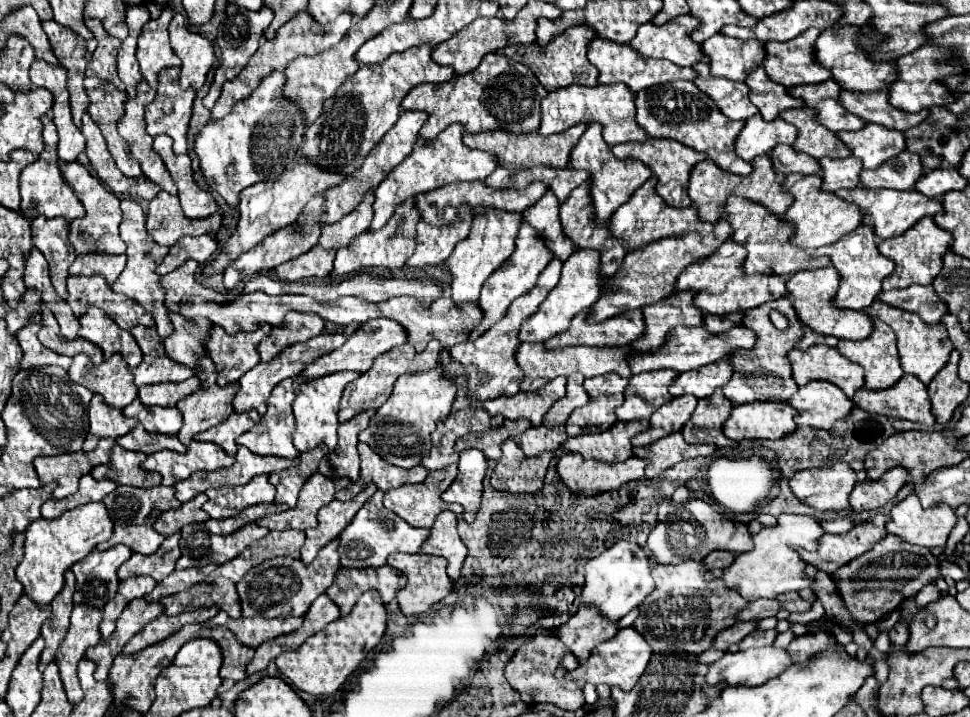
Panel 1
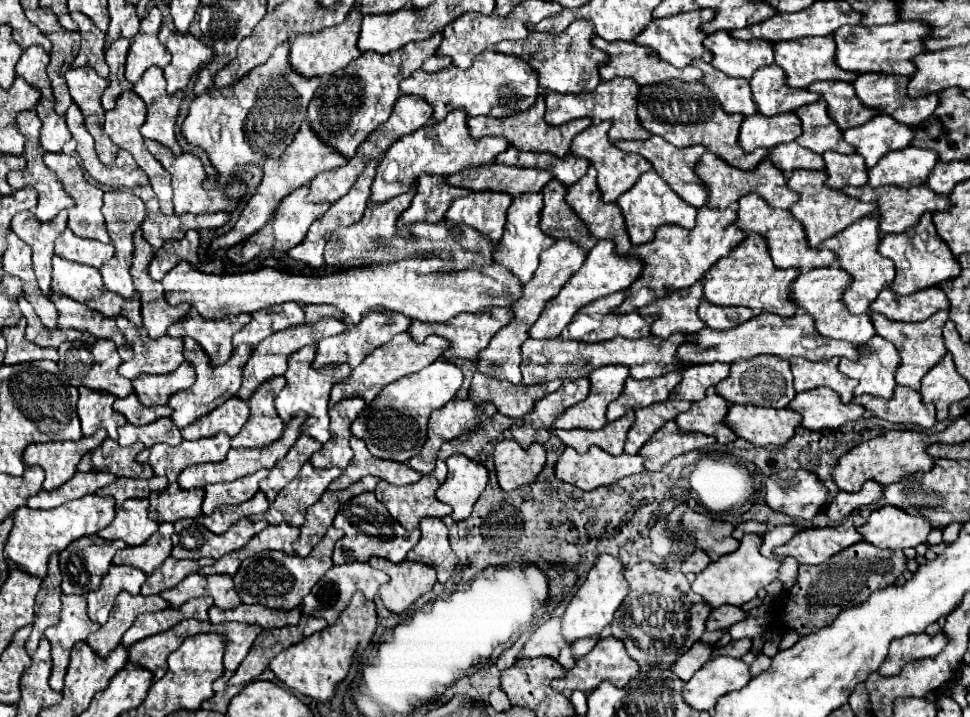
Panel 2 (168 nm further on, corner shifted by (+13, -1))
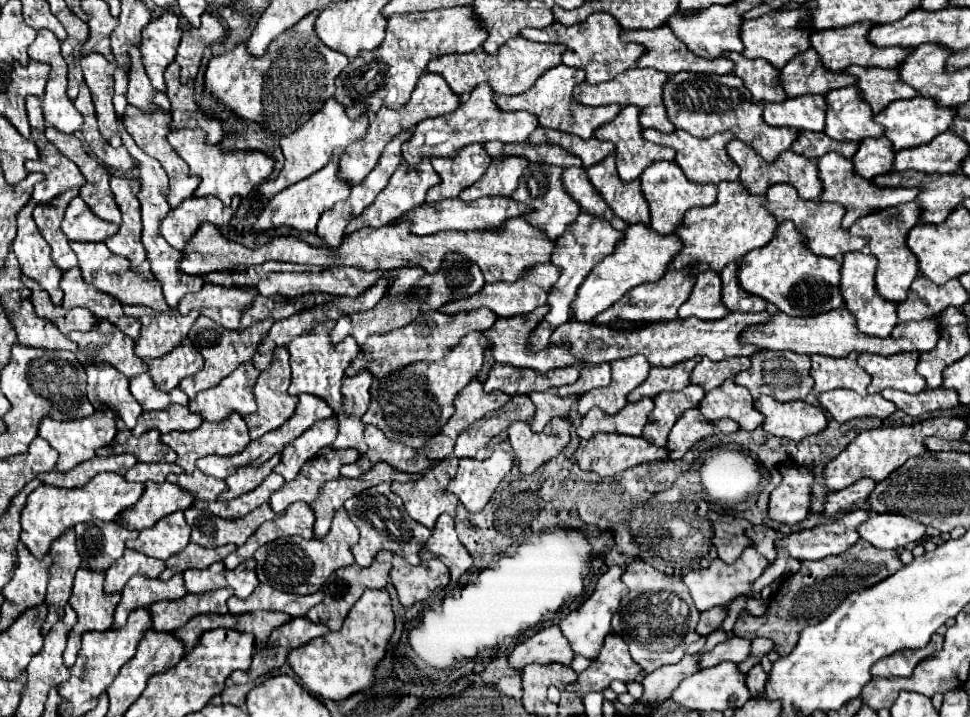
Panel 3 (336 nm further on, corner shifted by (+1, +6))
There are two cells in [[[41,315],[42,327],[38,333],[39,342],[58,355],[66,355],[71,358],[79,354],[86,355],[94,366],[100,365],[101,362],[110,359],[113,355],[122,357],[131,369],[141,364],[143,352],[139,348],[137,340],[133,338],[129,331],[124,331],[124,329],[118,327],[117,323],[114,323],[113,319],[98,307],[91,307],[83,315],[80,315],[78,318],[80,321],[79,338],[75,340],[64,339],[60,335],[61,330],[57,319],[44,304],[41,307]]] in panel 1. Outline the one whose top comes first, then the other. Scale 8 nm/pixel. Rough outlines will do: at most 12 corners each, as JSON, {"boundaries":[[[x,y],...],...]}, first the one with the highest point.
{"boundaries":[[[44,304],[39,342],[58,355],[103,362],[99,347],[87,339],[64,339],[57,319]],[[98,307],[78,318],[79,338],[99,347],[103,360],[119,355],[128,367],[143,352]]]}

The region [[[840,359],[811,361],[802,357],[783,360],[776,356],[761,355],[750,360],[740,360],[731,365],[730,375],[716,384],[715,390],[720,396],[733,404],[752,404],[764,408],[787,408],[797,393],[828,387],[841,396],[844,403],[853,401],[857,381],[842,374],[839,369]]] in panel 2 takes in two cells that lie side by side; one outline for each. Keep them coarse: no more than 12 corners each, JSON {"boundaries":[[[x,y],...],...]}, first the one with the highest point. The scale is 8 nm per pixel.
{"boundaries":[[[790,361],[734,362],[715,390],[729,405],[777,409],[797,394]],[[840,359],[789,361],[797,393],[828,387],[844,403],[857,381],[840,372]]]}

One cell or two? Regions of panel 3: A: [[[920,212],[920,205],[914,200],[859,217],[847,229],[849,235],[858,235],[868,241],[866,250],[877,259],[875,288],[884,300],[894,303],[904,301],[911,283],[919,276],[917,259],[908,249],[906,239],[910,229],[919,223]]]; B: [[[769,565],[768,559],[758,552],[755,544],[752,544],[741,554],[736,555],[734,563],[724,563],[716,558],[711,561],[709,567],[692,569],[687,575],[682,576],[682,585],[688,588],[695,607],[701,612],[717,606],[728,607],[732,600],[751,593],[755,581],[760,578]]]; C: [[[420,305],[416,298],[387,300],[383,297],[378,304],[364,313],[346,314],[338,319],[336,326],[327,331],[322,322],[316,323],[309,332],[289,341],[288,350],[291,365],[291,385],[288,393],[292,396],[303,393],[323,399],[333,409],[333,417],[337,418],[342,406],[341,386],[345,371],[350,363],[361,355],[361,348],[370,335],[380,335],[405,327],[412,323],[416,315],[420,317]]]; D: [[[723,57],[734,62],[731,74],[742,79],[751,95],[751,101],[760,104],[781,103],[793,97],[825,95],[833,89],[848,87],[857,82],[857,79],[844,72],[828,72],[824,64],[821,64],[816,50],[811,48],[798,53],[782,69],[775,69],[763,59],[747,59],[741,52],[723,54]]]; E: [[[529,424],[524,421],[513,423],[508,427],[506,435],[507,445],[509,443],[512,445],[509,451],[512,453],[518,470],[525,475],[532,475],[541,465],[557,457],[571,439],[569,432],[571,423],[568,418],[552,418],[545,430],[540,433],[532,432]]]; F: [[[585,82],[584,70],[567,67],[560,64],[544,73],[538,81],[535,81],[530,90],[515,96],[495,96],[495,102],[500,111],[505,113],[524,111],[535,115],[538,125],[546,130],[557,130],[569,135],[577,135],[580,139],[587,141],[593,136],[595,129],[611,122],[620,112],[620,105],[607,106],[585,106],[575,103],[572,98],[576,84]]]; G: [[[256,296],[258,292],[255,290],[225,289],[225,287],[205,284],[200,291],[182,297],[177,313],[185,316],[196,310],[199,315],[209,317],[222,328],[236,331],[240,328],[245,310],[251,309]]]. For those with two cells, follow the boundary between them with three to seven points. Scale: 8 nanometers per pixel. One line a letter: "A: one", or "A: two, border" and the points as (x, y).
A: one
B: one
C: two, border (329, 332), (329, 339), (334, 344), (351, 336), (360, 348)
D: two, border (779, 69), (779, 85), (787, 98)
E: one
F: one
G: one

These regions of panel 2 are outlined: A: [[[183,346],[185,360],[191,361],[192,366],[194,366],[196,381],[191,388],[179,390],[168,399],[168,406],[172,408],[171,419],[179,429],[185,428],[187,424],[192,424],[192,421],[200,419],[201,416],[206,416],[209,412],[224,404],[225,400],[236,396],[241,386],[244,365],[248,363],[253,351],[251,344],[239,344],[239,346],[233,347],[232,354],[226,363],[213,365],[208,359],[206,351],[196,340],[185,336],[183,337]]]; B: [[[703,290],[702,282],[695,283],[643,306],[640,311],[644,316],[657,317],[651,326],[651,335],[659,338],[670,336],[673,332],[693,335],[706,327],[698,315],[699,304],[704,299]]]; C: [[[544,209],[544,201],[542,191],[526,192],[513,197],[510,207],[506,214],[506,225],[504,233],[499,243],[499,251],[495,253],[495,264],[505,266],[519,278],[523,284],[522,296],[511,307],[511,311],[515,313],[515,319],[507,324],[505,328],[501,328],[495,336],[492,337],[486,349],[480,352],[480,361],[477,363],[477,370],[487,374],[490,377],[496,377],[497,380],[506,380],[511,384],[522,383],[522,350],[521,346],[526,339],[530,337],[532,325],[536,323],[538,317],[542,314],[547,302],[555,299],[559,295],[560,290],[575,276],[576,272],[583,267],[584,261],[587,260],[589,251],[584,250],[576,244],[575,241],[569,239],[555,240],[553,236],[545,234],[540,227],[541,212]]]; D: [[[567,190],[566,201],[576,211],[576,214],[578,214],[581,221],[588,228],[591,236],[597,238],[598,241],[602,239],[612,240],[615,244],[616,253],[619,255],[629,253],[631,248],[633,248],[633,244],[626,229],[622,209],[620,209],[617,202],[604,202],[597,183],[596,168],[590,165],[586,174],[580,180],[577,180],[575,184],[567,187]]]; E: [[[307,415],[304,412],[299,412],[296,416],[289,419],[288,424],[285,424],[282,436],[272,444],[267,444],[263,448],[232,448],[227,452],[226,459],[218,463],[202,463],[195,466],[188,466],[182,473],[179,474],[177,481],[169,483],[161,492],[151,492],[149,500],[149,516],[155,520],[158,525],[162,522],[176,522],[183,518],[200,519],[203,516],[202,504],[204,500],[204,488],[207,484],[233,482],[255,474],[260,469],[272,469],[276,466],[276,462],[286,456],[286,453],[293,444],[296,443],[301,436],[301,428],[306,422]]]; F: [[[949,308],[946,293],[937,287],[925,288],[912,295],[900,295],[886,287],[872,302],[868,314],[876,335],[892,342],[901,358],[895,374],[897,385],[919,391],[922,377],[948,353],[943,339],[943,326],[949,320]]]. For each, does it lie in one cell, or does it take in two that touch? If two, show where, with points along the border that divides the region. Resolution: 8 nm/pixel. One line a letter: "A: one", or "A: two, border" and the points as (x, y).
A: one
B: one
C: two, border (555, 240), (538, 256), (538, 265), (533, 272), (533, 276), (523, 285)
D: one
E: two, border (177, 481), (183, 488), (203, 488)
F: two, border (948, 310), (938, 310), (919, 322), (896, 322), (876, 311), (869, 311)

